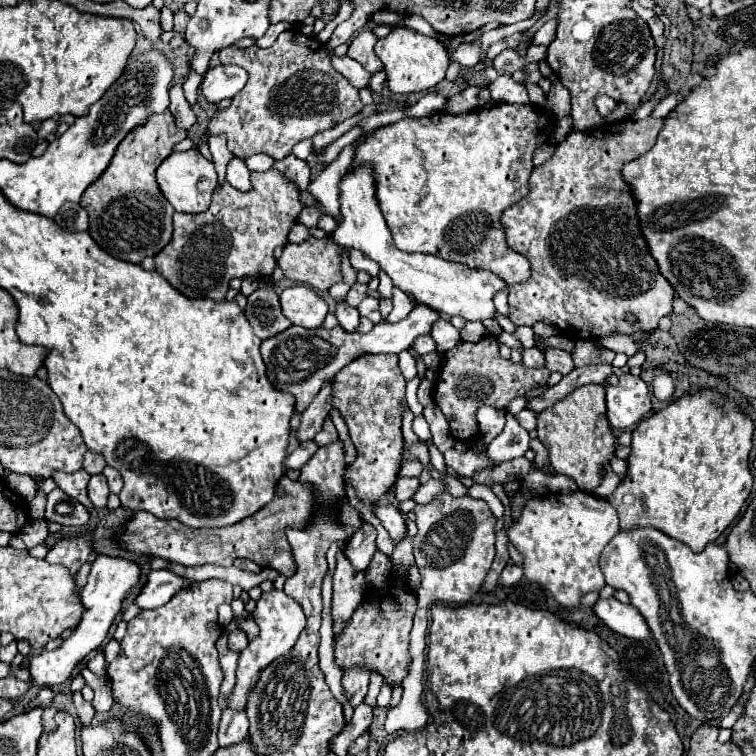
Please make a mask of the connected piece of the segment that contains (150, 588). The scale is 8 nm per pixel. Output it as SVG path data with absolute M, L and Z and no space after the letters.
M150 571L148 583L144 585L142 593L136 597L136 605L142 609L156 609L164 603L168 603L176 593L180 593L186 587L196 585L194 579L182 577L174 571Z

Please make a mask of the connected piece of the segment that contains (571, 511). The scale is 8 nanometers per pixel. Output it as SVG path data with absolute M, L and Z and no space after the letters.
M576 491L572 495L548 493L528 501L520 519L508 529L508 537L524 557L524 575L546 587L562 607L572 609L582 605L586 593L600 593L606 585L598 557L616 531L620 531L618 515L610 503L586 491Z

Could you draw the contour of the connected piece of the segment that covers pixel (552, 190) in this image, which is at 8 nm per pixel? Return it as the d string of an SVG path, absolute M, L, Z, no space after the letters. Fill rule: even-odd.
M624 119L618 123L606 123L592 131L572 131L562 141L554 155L532 171L530 195L506 209L502 223L506 227L506 241L518 253L522 253L532 267L532 275L524 283L508 287L510 321L514 325L532 327L538 321L550 323L560 329L564 337L600 339L610 333L628 333L644 329L654 331L658 321L672 311L674 287L660 273L658 261L652 257L648 243L642 235L638 219L638 203L632 187L622 177L622 167L628 161L644 155L658 139L664 119ZM632 313L638 317L638 327L630 327L624 317Z

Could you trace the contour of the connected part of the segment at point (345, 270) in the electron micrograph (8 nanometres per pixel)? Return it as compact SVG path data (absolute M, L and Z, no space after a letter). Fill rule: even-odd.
M345 248L342 254L341 269L343 275L343 282L352 286L356 281L357 271L351 266L349 261L350 249Z

